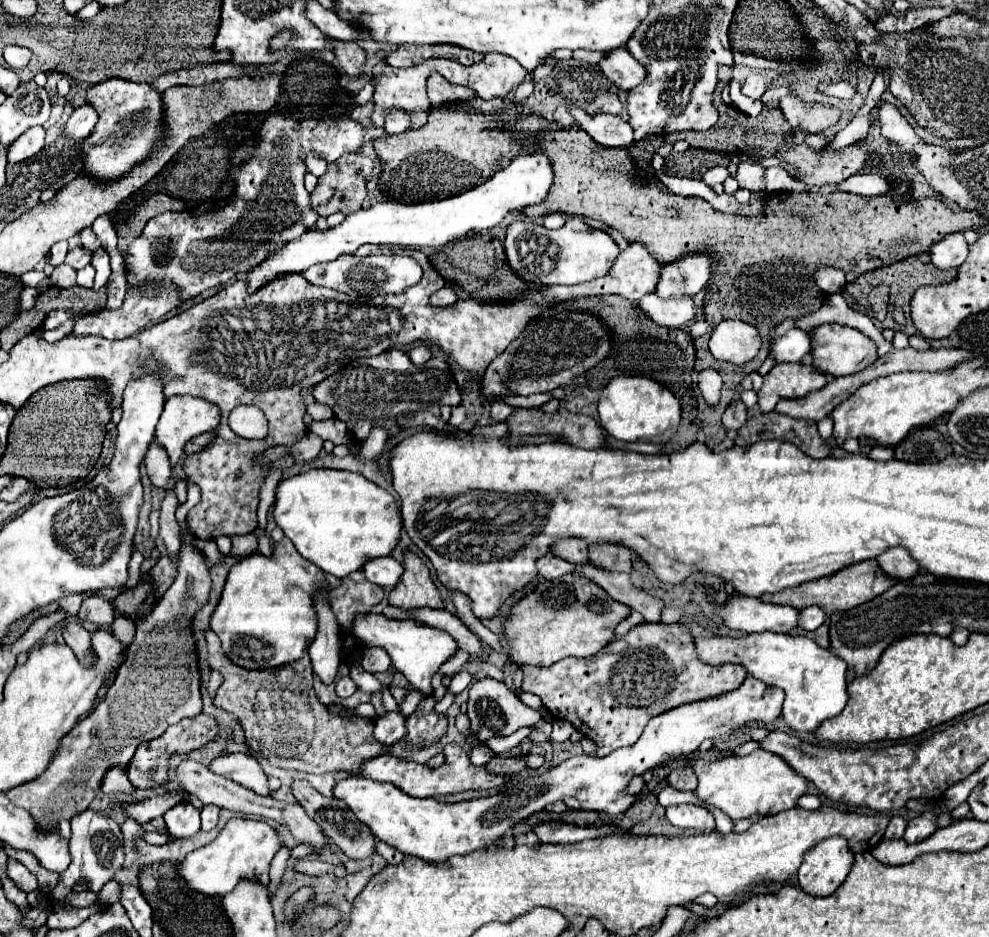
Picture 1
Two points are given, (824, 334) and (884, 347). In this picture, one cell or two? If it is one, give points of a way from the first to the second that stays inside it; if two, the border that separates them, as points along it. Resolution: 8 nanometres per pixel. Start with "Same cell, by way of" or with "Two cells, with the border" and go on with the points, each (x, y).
Two cells, with the border (813, 329), (818, 327), (818, 324), (825, 323), (845, 324), (857, 328), (859, 331), (867, 334), (877, 344), (878, 356)

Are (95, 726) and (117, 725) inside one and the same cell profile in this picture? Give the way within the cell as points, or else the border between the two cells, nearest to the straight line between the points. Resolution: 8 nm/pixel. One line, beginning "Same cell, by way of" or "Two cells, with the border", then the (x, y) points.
Same cell, by way of (106, 733)

